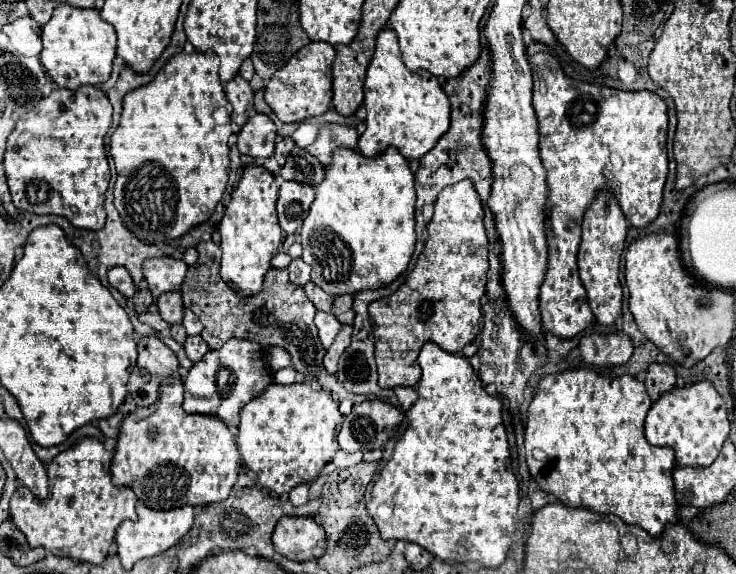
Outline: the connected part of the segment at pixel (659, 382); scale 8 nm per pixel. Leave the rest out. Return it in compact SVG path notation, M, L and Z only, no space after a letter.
M650 364L650 368L646 370L646 376L644 376L644 384L646 384L646 390L652 398L652 402L656 402L662 394L666 394L668 390L674 388L676 384L676 372L670 364Z

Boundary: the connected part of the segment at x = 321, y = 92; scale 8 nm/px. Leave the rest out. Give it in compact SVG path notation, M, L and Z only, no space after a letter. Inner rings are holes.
M310 42L308 46L300 48L300 52L296 52L296 56L292 56L292 60L288 60L288 64L266 82L266 102L280 122L302 122L304 118L320 116L332 108L332 62L334 46L324 42Z

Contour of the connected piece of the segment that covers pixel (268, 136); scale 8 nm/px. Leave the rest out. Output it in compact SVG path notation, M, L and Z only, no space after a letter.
M250 118L238 134L238 150L252 158L270 158L276 146L276 124L270 118Z

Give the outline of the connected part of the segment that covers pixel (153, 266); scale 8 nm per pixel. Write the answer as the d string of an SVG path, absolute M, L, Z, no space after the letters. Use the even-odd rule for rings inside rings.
M170 256L146 260L144 262L144 278L148 280L154 300L158 300L164 292L180 290L186 270L188 270L188 266L184 260L176 260Z

